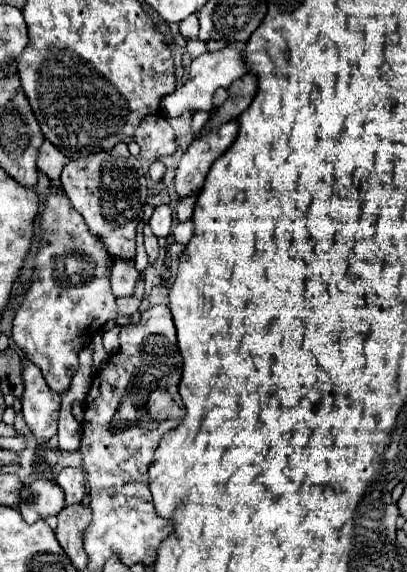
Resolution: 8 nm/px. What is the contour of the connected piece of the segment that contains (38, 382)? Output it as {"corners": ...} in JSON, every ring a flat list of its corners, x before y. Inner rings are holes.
{"corners":[[22,357,24,393,20,397,22,415,36,441,46,441,56,435,60,397,52,395,52,389,44,383,44,377,30,359]]}

